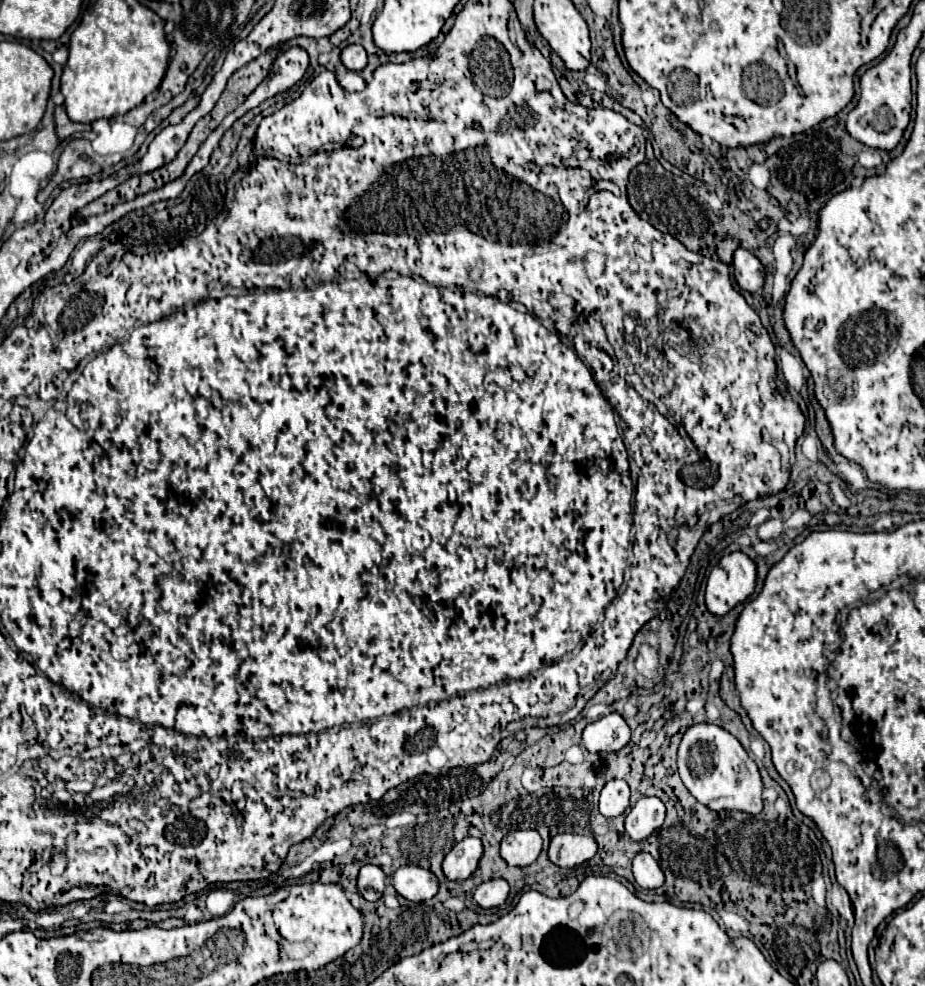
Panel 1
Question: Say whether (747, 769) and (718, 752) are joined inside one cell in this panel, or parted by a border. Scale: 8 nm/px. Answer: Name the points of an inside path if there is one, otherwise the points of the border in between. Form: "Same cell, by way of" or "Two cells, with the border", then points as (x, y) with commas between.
Same cell, by way of (735, 758)

